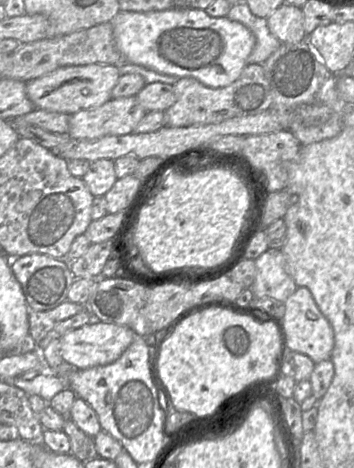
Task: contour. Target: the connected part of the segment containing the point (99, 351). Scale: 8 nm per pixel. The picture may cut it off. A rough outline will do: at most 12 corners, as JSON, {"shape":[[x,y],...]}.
{"shape":[[91,318],[59,338],[78,369],[108,365],[135,336],[127,326]]}

